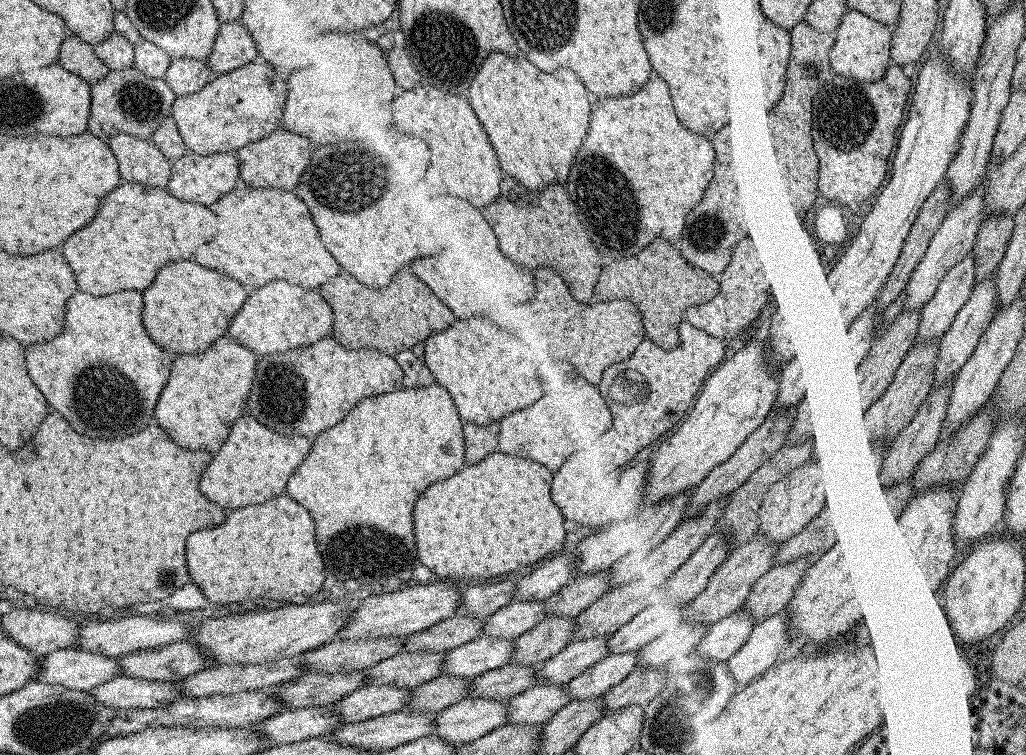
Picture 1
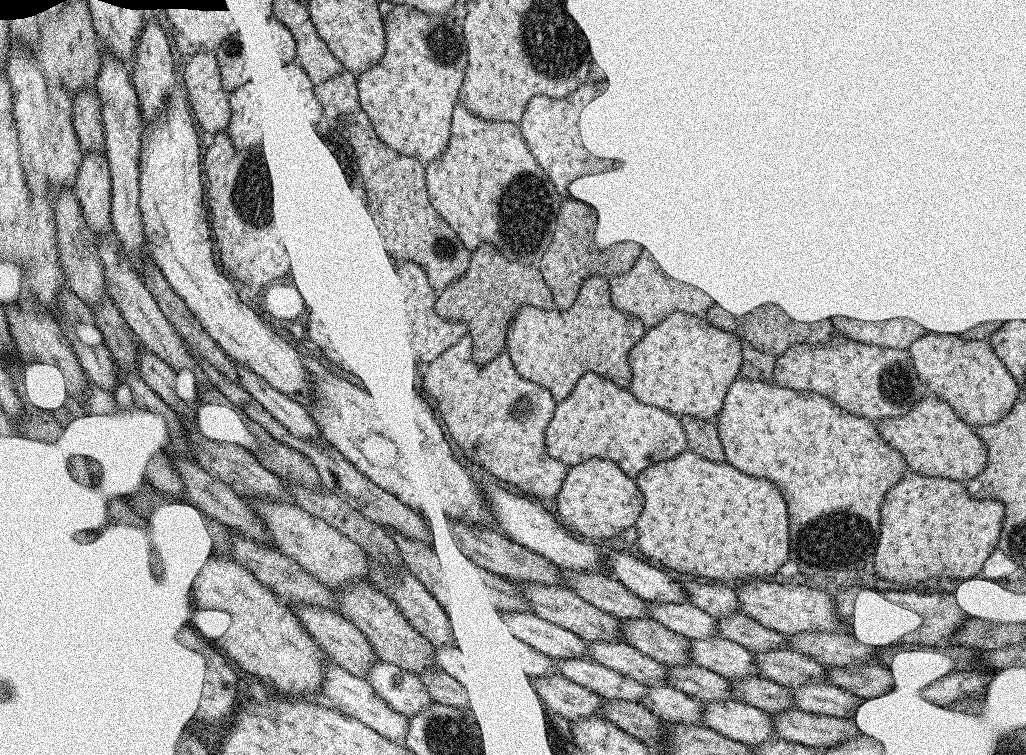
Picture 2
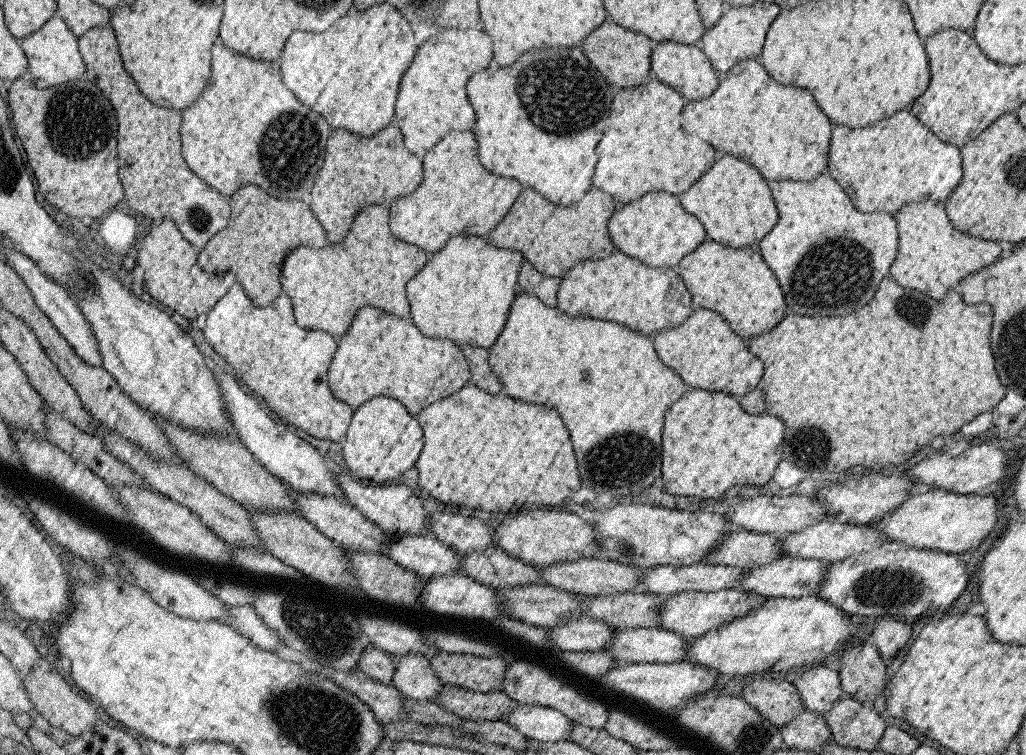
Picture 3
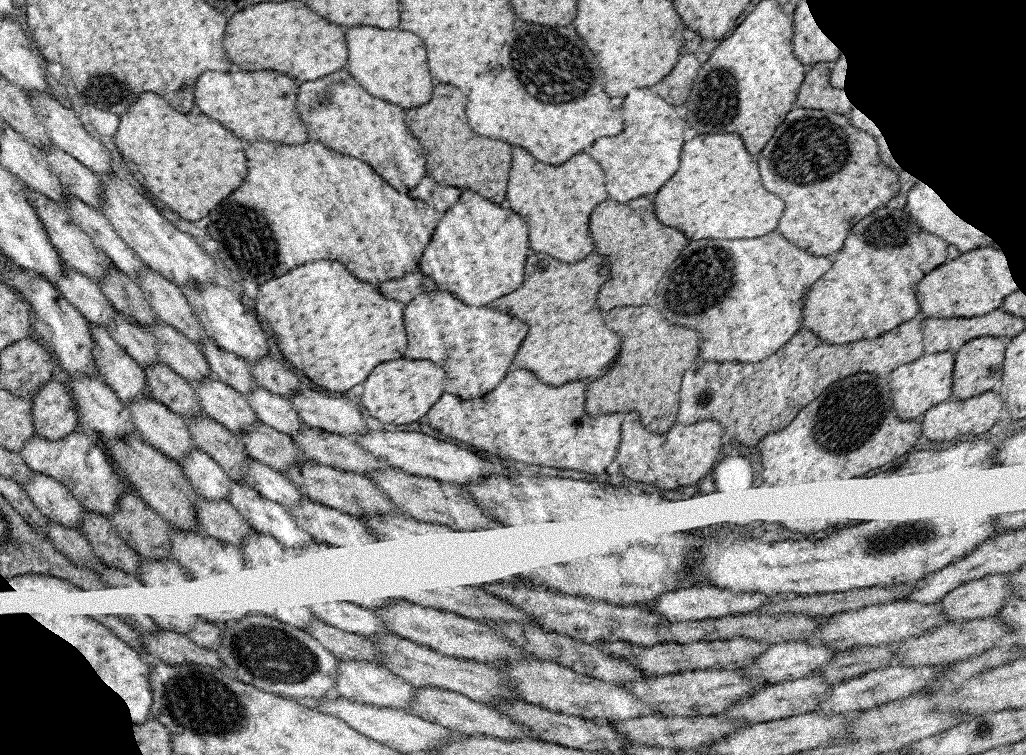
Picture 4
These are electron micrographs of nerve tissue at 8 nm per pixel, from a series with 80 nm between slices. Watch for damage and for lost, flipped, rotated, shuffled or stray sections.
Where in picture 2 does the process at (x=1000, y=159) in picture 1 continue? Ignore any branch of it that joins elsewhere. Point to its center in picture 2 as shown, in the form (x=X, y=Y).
(x=93, y=184)

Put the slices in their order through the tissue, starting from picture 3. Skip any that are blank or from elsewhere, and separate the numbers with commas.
3, 4, 2, 1

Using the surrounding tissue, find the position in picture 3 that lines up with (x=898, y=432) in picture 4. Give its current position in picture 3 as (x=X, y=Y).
(x=29, y=101)

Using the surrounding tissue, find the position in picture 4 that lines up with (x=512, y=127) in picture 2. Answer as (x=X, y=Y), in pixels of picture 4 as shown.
(x=772, y=238)

